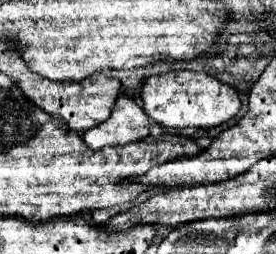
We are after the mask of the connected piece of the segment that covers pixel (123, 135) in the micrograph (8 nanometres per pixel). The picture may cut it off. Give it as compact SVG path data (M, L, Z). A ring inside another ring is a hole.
M119 96L112 110L112 118L102 122L100 126L84 132L84 140L92 146L92 150L104 146L120 146L132 140L142 140L150 132L150 118L146 112L128 96Z

